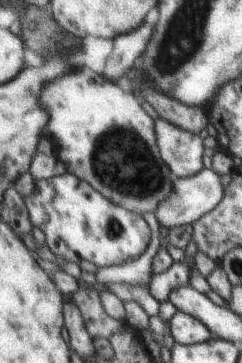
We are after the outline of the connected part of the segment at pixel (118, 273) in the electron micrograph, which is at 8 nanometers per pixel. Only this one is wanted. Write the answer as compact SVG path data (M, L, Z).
M143 213L143 218L147 220L149 228L151 228L151 242L147 246L147 252L141 256L141 258L133 261L129 261L125 265L111 266L111 268L98 268L96 272L96 280L101 283L113 282L115 283L127 283L131 286L145 286L151 290L151 282L155 278L155 274L152 273L151 263L157 250L159 250L161 240L158 236L159 222L156 215L153 213Z

